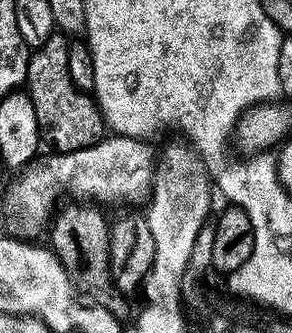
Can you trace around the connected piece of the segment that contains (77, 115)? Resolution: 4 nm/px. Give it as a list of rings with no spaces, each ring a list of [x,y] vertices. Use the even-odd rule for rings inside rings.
[[[51,35],[30,54],[25,89],[35,108],[40,134],[59,148],[56,150],[74,151],[85,149],[100,140],[105,133],[105,122],[98,104],[75,86],[67,70],[67,53],[62,49],[62,40],[62,36]]]

